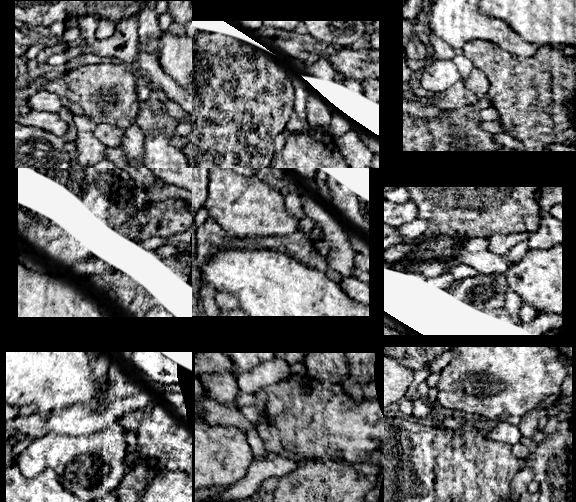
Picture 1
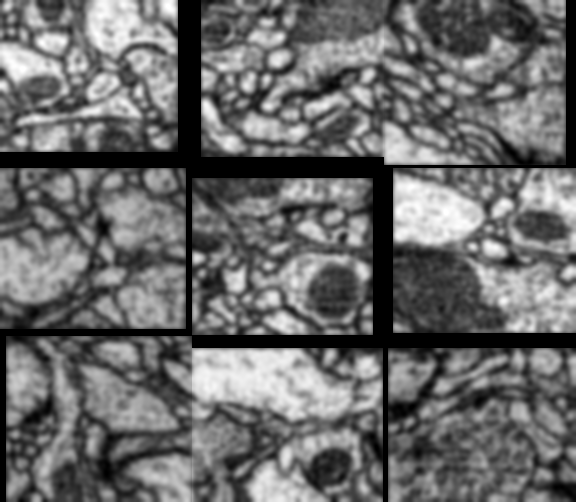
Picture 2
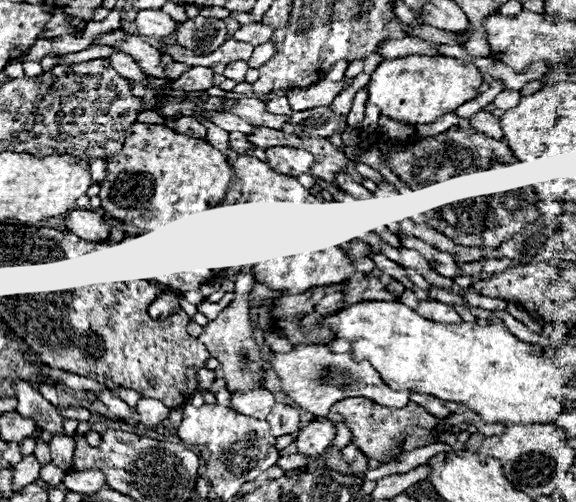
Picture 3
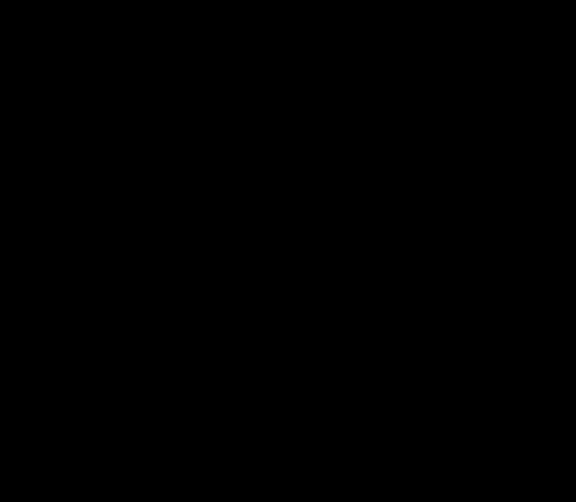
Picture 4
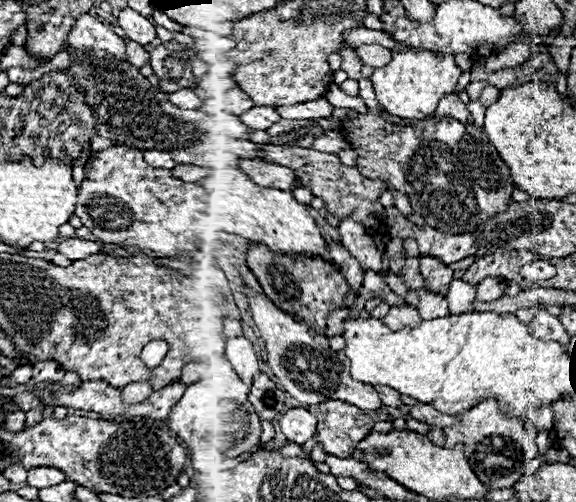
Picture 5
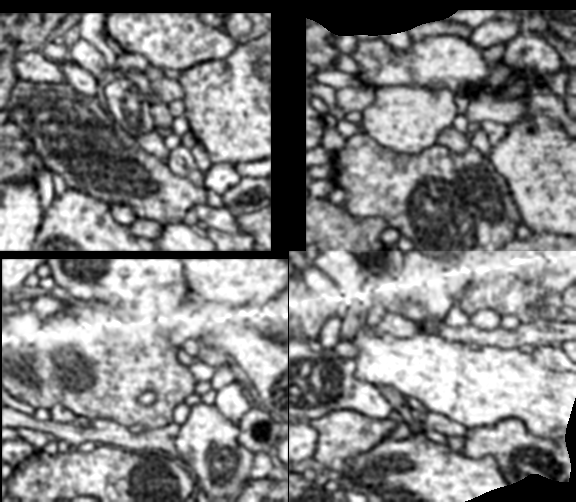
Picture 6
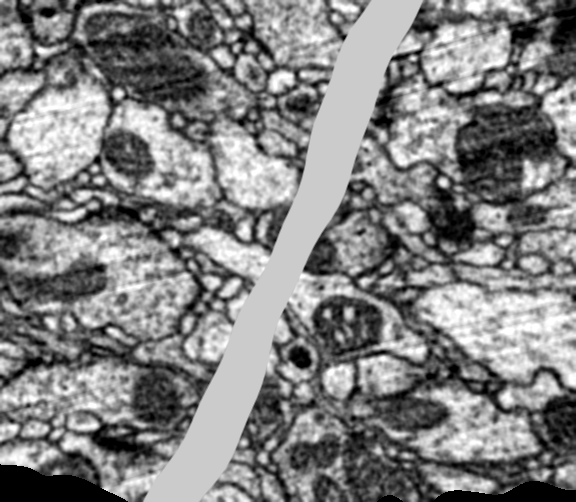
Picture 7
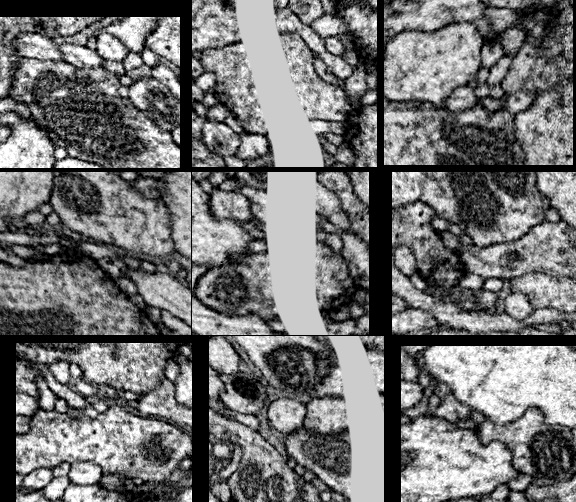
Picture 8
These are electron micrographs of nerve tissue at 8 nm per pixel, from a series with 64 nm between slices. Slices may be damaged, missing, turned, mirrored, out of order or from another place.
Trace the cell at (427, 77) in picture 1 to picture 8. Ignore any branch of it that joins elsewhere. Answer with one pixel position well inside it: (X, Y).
(286, 416)

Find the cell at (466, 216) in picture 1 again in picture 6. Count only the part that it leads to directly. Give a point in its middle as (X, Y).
(227, 107)

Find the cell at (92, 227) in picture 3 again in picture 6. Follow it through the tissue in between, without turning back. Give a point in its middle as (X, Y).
(45, 307)

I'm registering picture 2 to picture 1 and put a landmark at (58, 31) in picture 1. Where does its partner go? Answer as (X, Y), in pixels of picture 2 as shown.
(282, 218)

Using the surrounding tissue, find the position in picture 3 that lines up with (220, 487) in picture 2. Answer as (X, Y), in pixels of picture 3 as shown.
(415, 479)

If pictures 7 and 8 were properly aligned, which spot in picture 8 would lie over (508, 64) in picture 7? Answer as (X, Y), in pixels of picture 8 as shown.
(477, 82)

